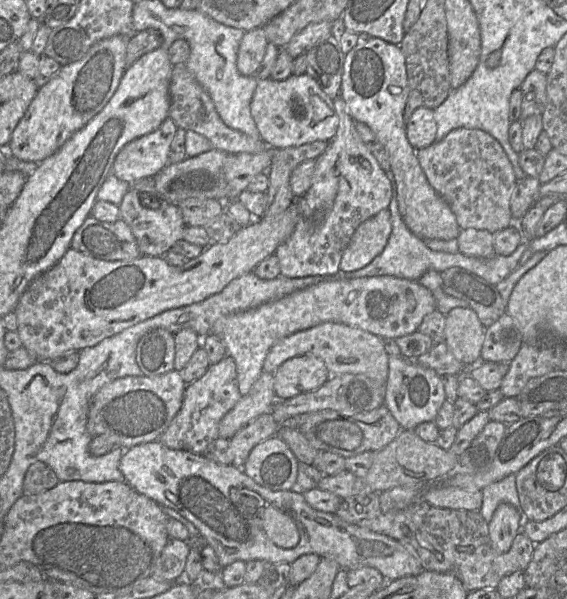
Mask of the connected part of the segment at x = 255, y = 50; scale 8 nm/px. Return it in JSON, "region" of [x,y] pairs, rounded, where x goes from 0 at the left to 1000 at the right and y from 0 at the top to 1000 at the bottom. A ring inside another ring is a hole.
{"region":[[[464,47],[430,52],[418,90],[418,115],[429,127],[450,127],[474,72]]]}

